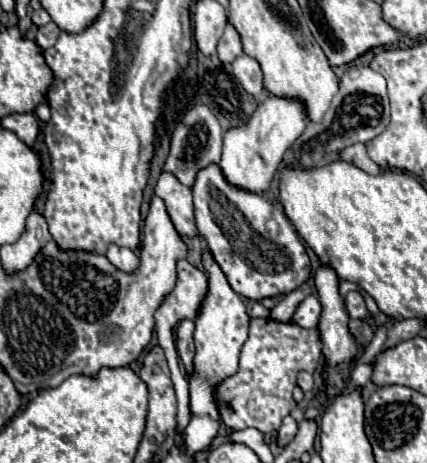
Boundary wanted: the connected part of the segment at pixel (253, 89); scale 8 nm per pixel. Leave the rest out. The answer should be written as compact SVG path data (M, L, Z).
M239 55L233 61L233 73L239 79L239 83L245 87L247 93L257 97L263 91L263 73L261 73L259 63L253 57Z

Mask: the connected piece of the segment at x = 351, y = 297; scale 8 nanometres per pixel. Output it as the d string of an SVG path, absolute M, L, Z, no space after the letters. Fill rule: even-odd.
M357 291L347 293L347 297L345 297L345 307L347 307L347 313L349 313L351 319L365 319L365 317L367 317L365 301L363 301L363 297L361 297Z

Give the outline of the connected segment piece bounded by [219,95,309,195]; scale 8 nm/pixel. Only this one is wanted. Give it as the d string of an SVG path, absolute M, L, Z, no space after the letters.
M271 95L263 103L257 105L253 115L243 127L231 127L223 135L223 155L221 155L221 173L233 187L241 187L243 191L253 191L257 195L265 195L269 191L273 175L283 161L287 149L301 137L309 119L305 111L305 103L295 97L275 97Z

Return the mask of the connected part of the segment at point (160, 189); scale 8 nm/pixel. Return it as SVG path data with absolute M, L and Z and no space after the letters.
M161 173L155 195L159 195L165 201L167 213L183 237L195 237L195 215L193 215L193 195L187 187L183 187L171 173Z

